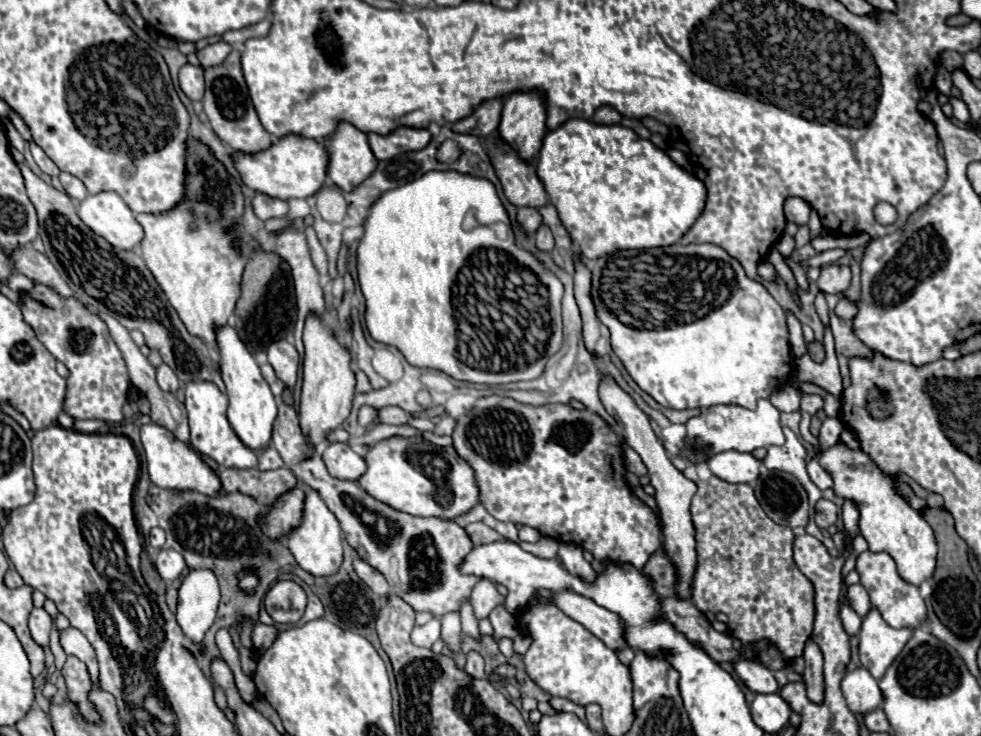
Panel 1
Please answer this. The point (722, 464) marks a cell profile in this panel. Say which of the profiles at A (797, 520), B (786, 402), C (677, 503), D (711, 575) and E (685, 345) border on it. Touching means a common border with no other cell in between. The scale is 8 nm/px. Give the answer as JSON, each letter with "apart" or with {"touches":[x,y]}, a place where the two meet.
{"A":{"touches":[758,475]},"B":"apart","C":"apart","D":{"touches":[729,482]},"E":"apart"}

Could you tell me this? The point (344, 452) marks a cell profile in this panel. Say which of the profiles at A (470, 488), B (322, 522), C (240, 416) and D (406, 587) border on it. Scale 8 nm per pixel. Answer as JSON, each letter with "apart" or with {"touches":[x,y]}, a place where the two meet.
{"A":{"touches":[365,466]},"B":"apart","C":"apart","D":{"touches":[332,474]}}

